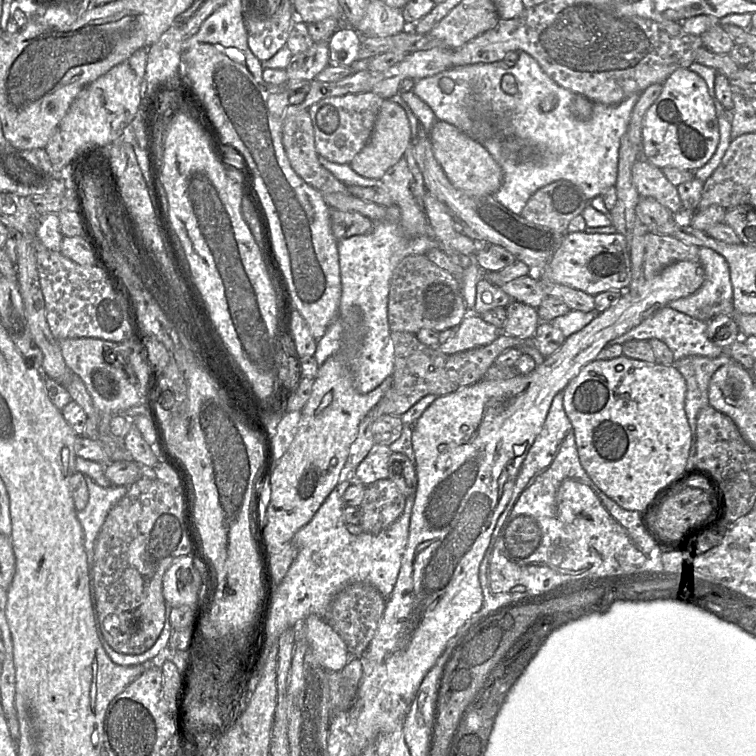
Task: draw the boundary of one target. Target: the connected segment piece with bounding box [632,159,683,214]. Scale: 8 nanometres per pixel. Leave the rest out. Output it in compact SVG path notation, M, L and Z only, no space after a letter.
M639 159L635 162L632 168L632 178L640 196L654 198L672 214L683 208L677 186L666 178L660 168L646 159Z

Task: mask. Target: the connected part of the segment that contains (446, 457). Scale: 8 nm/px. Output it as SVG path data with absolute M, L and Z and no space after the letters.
M675 262L650 280L637 295L625 290L621 298L599 313L588 325L567 337L562 346L527 374L507 380L486 380L438 396L413 426L417 488L409 525L408 542L392 594L386 599L378 628L360 656L362 677L356 700L349 709L355 732L353 743L361 752L381 732L392 732L407 715L420 684L445 649L448 641L483 603L479 567L498 518L508 505L520 467L541 432L555 395L563 391L580 370L595 360L608 342L625 334L671 301L689 296L703 284L700 262Z

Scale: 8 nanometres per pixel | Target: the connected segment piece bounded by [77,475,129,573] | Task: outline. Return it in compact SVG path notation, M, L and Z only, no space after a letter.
M85 475L89 499L83 510L77 511L77 518L82 526L84 548L87 555L89 573L93 564L94 545L101 526L110 509L127 493L129 486L111 485L104 488Z

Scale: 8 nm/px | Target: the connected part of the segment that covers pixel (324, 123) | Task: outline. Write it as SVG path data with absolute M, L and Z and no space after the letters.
M373 92L328 97L309 107L318 155L338 164L349 164L367 144L385 99Z

